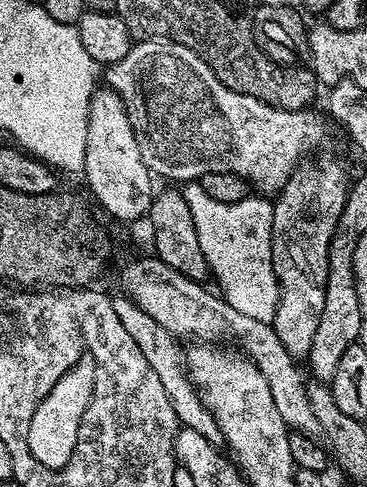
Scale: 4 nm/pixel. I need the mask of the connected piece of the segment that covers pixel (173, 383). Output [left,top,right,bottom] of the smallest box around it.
[112,294,223,444]

